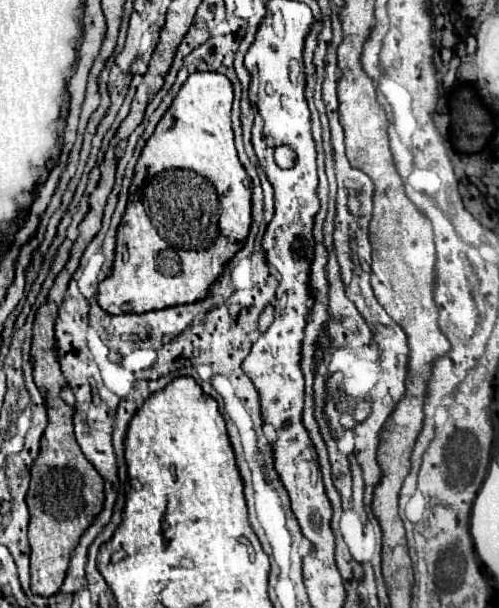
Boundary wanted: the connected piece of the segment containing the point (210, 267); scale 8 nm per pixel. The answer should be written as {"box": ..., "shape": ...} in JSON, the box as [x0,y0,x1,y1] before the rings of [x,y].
{"box":[96,71,252,313],"shape":[[[196,71],[190,73],[170,109],[146,141],[130,185],[128,205],[116,229],[116,253],[110,275],[100,281],[96,301],[112,313],[146,313],[152,309],[194,303],[206,297],[208,287],[238,249],[242,249],[252,221],[252,181],[238,161],[230,125],[234,93],[226,75]]]}

